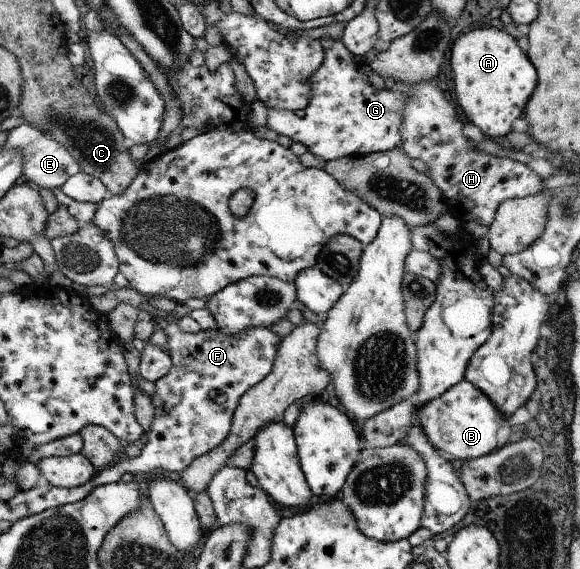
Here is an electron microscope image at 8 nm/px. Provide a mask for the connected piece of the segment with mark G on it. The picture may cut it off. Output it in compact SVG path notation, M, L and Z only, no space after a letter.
M320 39L324 49L324 61L320 69L310 77L312 99L305 109L305 116L300 118L284 109L268 109L268 127L280 136L286 136L294 143L305 145L312 155L325 162L342 157L356 157L366 154L392 151L402 145L402 111L406 109L406 99L388 87L376 89L366 75L360 73L354 55L348 51L341 39Z

